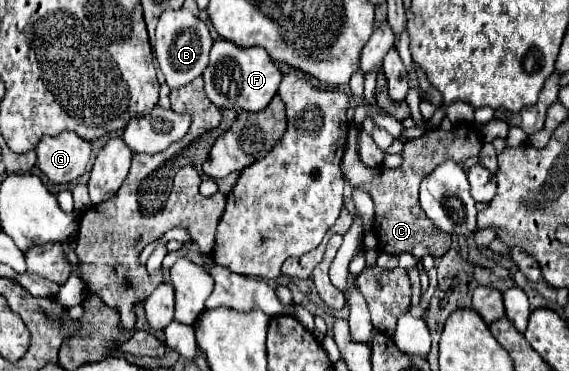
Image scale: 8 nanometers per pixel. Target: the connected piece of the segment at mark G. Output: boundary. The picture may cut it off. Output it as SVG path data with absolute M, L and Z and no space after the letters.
M61 132L55 138L45 136L35 152L39 170L53 184L67 184L85 174L91 158L91 142L79 138L75 132Z

